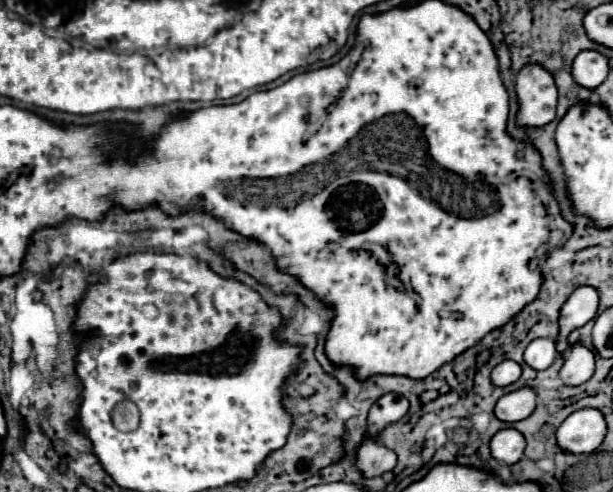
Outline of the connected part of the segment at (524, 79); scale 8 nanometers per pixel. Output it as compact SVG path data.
M525 65L517 75L519 125L541 127L555 119L557 87L555 79L541 65Z

